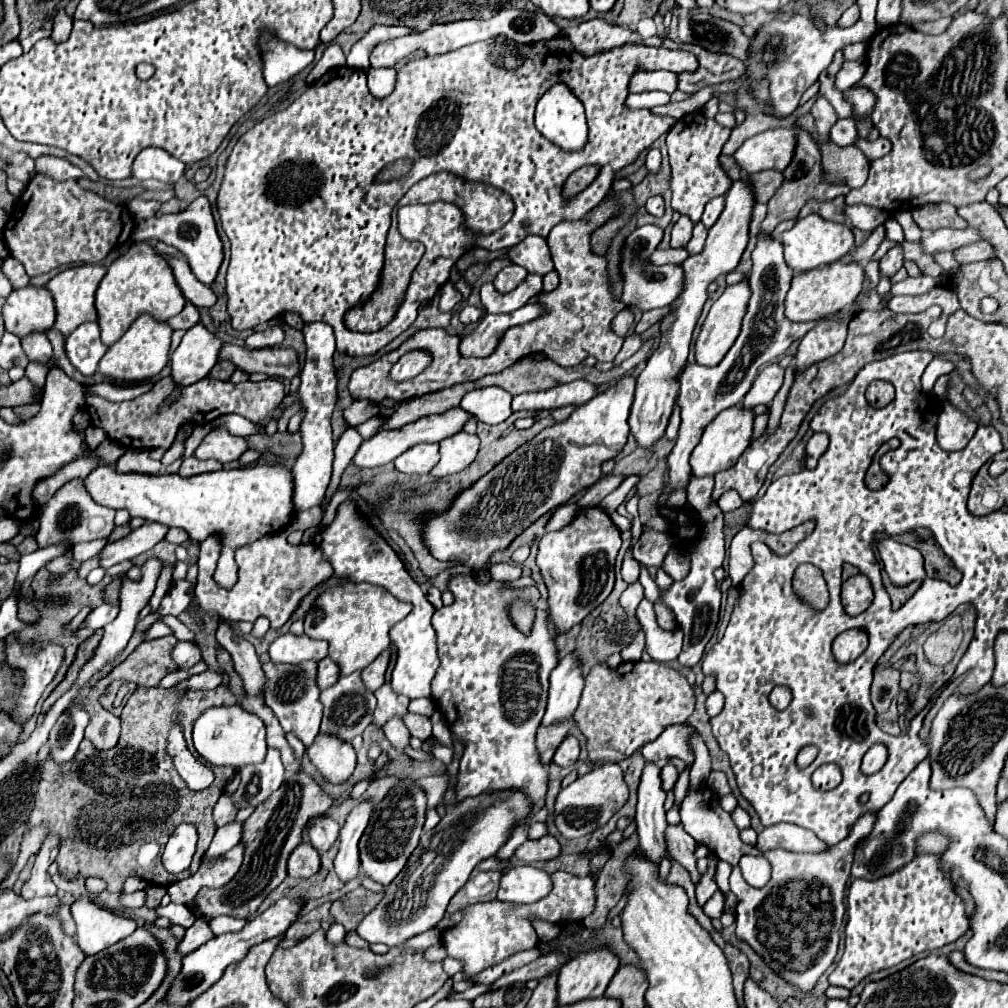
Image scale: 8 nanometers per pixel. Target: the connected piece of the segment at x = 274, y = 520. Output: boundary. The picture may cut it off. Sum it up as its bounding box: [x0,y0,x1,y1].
[86,438,294,588]

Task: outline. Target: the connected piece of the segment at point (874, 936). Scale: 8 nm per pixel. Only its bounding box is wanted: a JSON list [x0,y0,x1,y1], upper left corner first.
[828,854,968,990]

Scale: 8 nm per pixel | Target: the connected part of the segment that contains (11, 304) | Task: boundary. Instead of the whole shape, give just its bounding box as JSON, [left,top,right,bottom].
[2,286,54,340]

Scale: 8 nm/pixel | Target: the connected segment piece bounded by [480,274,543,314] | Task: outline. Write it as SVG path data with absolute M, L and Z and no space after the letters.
M528 274L526 282L512 290L512 292L498 292L492 282L484 284L480 289L480 296L484 301L484 308L489 314L505 314L513 312L524 306L528 300L542 291L543 282L541 276Z

